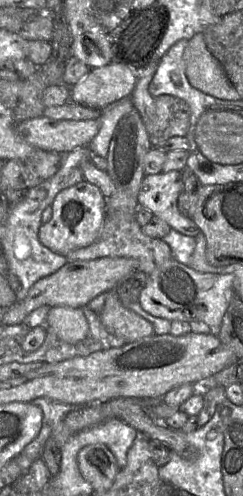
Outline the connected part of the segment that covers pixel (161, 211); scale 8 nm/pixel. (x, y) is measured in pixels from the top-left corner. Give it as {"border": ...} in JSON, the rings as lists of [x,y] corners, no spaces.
{"border":[[[181,171],[145,175],[138,194],[139,207],[149,210],[185,236],[196,237],[200,230],[193,220],[178,210],[178,197],[183,186]]]}

